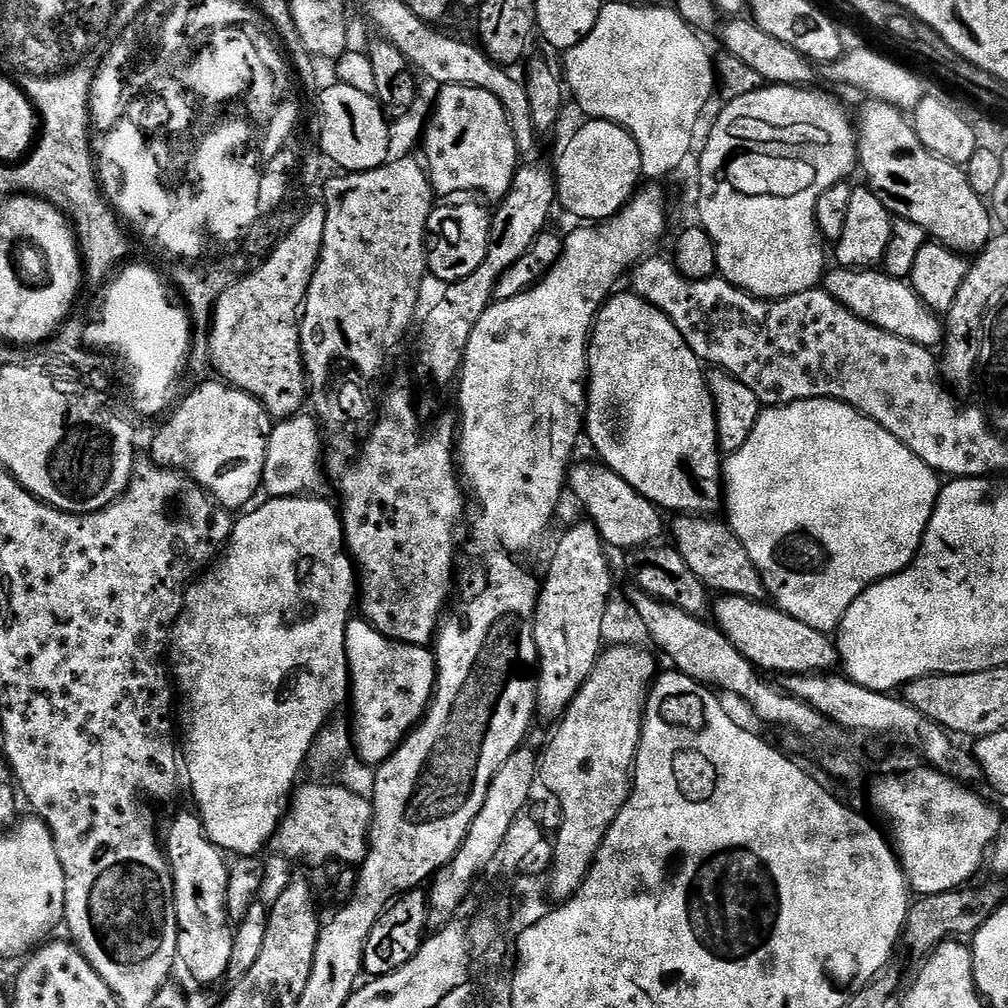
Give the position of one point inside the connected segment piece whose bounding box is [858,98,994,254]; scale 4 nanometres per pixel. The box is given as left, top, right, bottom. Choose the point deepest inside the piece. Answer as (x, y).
(914, 184)

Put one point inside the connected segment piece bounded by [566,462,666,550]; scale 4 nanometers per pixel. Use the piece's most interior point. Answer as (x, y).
(625, 519)

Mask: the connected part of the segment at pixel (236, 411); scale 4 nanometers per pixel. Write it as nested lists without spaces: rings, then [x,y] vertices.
[[[211,379],[205,384],[198,385],[180,405],[175,405],[176,413],[174,408],[167,417],[169,420],[161,426],[160,433],[152,440],[151,459],[166,468],[174,468],[177,472],[184,472],[192,477],[222,507],[229,510],[244,510],[253,503],[251,500],[255,498],[256,491],[261,491],[268,439],[271,437],[274,421],[264,409],[264,405],[253,396],[219,379]]]

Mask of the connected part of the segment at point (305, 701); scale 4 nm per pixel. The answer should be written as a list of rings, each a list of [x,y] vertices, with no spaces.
[[[277,496],[265,501],[261,508],[253,507],[245,511],[241,515],[245,516],[241,520],[239,517],[233,523],[232,539],[228,541],[226,551],[219,557],[218,563],[188,585],[184,594],[184,605],[176,624],[172,627],[170,637],[170,668],[174,673],[174,684],[178,689],[179,699],[180,696],[184,699],[178,704],[179,715],[180,712],[184,715],[178,720],[178,732],[182,737],[182,764],[186,769],[186,776],[188,772],[189,782],[192,783],[192,796],[200,807],[198,815],[208,841],[225,854],[233,852],[232,856],[236,858],[255,857],[262,853],[260,851],[267,844],[269,847],[285,812],[288,811],[293,791],[301,779],[300,767],[302,770],[309,759],[308,751],[314,738],[324,729],[324,725],[337,715],[336,707],[343,700],[345,703],[349,699],[346,630],[348,621],[353,619],[354,605],[358,600],[358,573],[344,543],[344,521],[337,505],[333,501],[331,504],[331,499],[315,496],[290,498]]]

